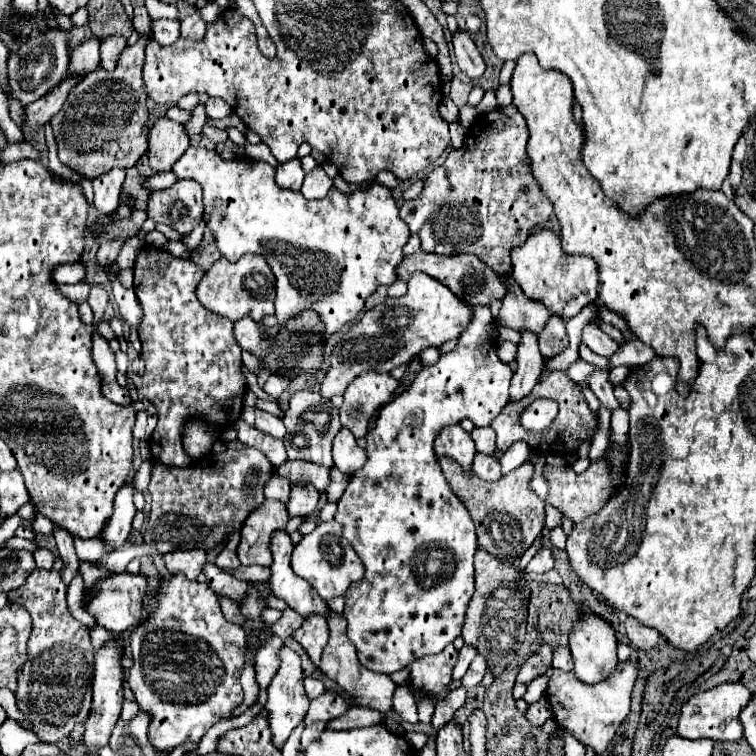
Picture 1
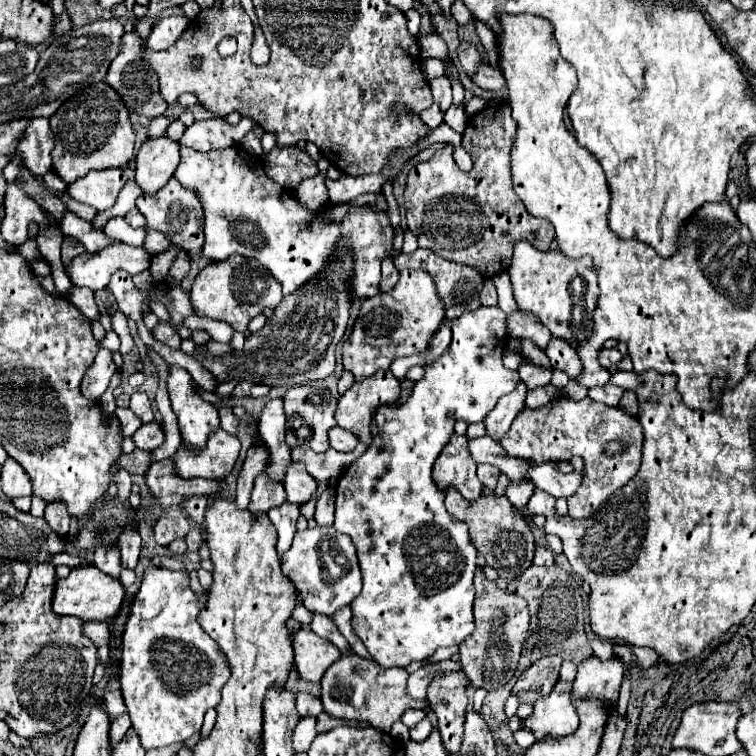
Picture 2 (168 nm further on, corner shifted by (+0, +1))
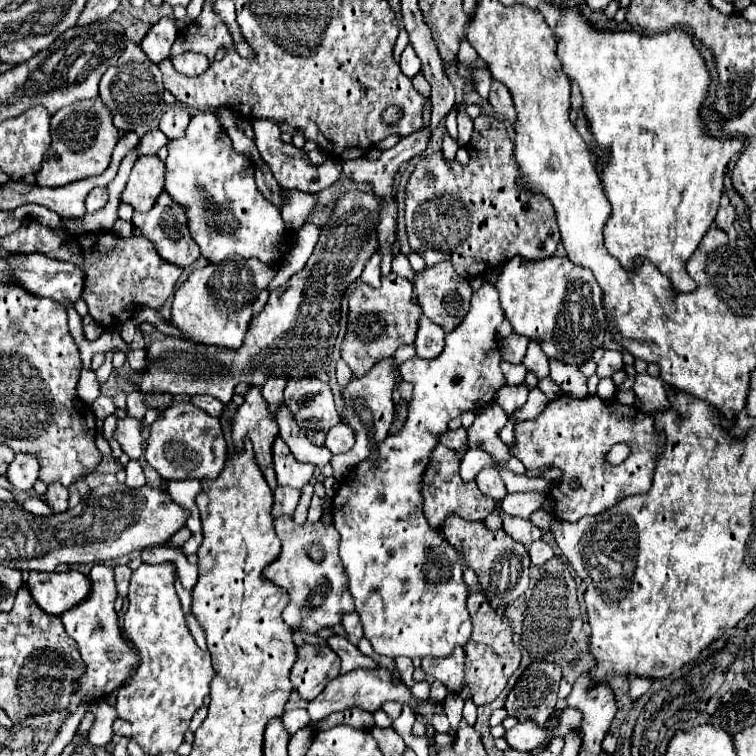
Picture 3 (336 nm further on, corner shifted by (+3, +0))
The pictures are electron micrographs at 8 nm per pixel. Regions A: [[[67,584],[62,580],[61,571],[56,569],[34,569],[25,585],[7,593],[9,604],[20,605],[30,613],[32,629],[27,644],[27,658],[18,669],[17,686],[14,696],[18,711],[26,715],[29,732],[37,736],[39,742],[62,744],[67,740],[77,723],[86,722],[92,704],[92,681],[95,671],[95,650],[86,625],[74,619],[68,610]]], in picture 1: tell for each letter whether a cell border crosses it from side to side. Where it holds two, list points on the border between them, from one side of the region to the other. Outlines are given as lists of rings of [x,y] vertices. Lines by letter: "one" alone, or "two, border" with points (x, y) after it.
A: one

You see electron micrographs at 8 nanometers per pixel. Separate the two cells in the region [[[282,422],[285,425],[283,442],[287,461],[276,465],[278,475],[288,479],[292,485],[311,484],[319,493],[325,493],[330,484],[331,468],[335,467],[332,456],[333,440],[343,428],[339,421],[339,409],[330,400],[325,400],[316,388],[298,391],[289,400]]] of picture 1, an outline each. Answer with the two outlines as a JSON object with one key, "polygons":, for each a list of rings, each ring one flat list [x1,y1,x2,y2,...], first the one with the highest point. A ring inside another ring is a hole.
{"polygons":[[[318,389,294,392,282,422,285,425,283,442,287,459,335,467,332,456,333,440,343,426,339,421,339,409,336,409,330,400,325,400]],[[287,459,276,465,276,471,292,485,311,484,319,493,325,493,330,484,330,466,311,463,311,461]]]}

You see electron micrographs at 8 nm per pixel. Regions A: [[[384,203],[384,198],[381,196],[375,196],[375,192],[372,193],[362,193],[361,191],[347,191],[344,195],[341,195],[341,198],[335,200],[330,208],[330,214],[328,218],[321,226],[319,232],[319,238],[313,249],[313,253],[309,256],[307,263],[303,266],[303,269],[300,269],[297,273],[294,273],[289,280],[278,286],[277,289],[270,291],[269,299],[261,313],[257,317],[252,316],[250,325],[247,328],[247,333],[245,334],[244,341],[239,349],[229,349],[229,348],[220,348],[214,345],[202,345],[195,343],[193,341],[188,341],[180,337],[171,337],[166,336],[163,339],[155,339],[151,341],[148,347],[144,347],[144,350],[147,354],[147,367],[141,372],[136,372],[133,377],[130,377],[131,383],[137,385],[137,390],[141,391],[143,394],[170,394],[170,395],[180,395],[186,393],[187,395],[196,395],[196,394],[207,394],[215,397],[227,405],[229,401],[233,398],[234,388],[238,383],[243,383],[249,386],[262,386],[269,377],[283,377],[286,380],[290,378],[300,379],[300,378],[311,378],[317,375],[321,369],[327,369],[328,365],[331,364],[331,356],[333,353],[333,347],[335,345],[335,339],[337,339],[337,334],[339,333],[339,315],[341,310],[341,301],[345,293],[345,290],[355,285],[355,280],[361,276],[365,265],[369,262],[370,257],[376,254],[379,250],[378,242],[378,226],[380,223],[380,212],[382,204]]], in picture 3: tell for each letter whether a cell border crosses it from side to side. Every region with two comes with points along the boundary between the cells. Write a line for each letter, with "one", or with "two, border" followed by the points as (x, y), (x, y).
A: one

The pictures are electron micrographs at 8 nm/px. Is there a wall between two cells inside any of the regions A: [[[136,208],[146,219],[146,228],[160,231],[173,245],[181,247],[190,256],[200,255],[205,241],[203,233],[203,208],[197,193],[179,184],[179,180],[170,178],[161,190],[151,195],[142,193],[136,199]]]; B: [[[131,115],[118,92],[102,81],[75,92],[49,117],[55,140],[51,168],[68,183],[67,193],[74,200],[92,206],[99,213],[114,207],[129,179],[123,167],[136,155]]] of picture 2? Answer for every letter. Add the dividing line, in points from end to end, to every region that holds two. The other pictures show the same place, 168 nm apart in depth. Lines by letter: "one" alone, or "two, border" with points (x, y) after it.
A: one
B: two, border (122, 168), (107, 167), (92, 170), (68, 183)

